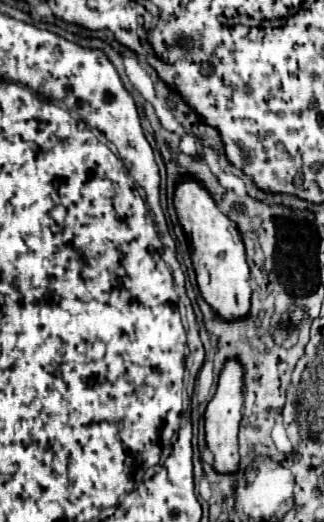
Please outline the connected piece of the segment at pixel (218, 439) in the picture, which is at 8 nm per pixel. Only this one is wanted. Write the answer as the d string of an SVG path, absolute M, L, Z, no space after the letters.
M229 360L219 376L219 388L205 412L205 440L213 454L213 470L219 474L237 474L239 452L237 452L237 430L243 408L243 368L237 360Z

